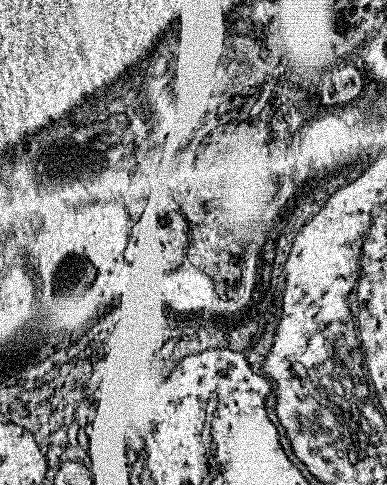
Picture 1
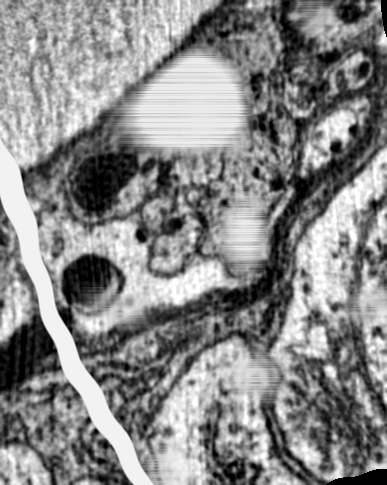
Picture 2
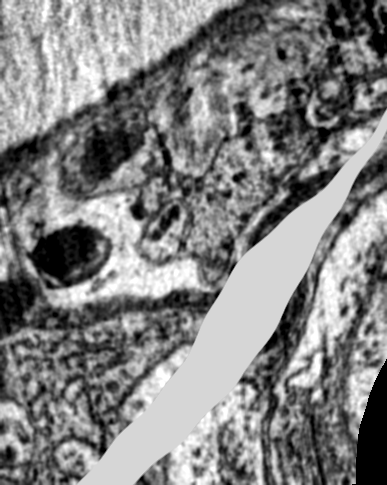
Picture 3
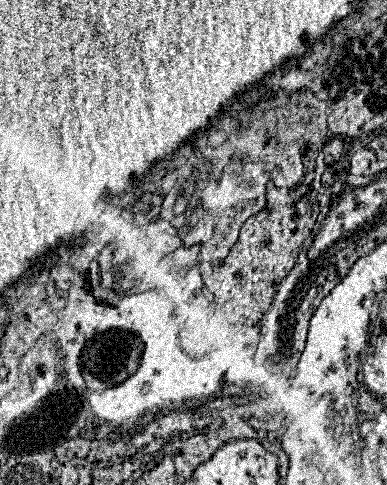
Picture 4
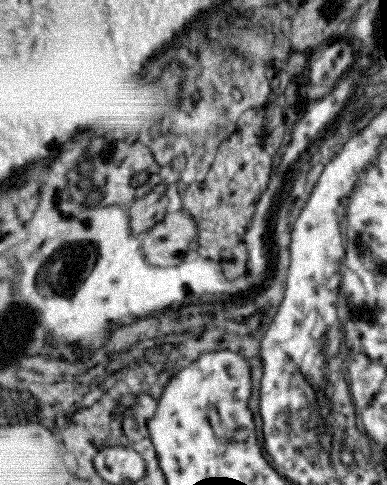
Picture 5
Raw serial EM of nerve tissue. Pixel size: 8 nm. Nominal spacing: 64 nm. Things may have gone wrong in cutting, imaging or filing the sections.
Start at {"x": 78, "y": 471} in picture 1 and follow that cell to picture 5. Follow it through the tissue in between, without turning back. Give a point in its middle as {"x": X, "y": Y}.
{"x": 120, "y": 465}

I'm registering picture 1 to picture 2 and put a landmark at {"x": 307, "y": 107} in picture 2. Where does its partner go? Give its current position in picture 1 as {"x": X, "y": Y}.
{"x": 301, "y": 113}

